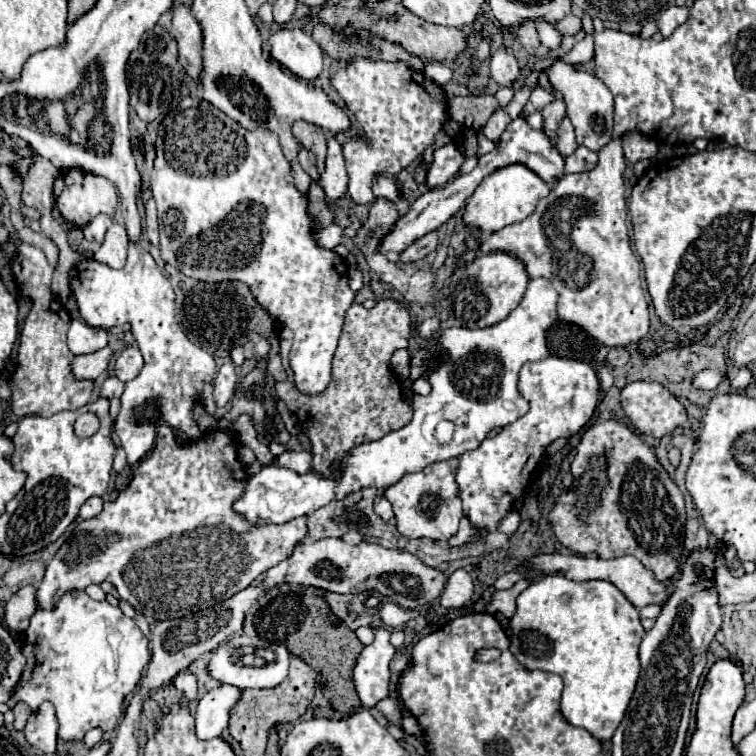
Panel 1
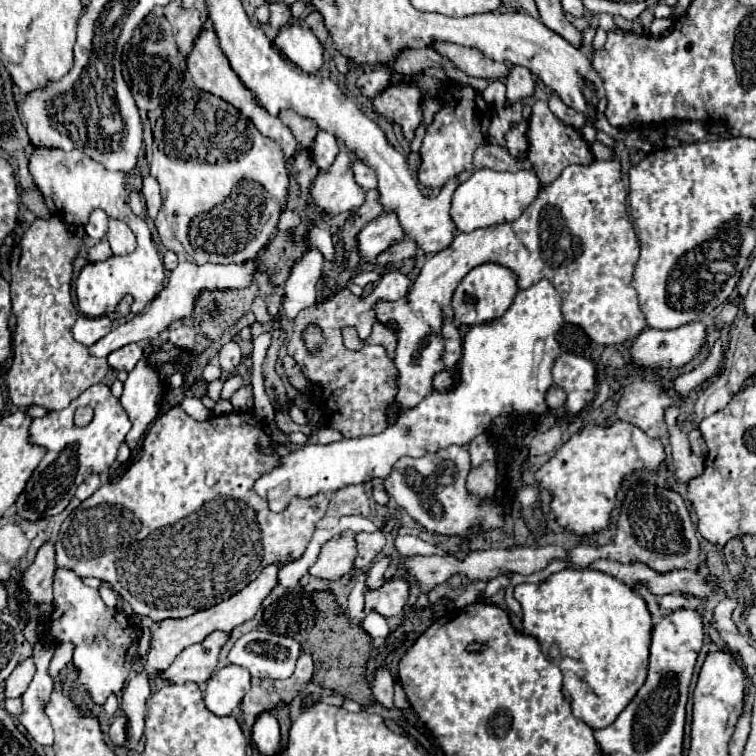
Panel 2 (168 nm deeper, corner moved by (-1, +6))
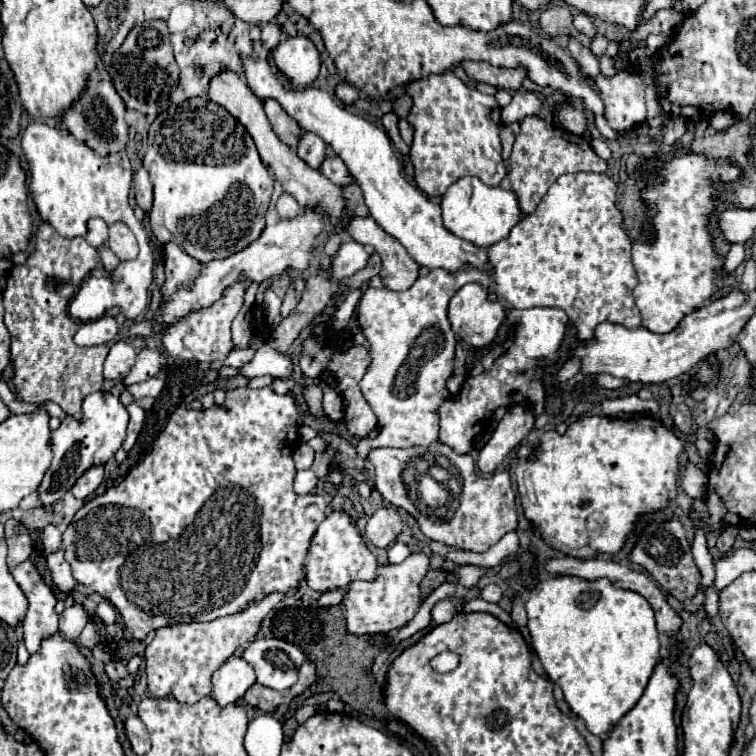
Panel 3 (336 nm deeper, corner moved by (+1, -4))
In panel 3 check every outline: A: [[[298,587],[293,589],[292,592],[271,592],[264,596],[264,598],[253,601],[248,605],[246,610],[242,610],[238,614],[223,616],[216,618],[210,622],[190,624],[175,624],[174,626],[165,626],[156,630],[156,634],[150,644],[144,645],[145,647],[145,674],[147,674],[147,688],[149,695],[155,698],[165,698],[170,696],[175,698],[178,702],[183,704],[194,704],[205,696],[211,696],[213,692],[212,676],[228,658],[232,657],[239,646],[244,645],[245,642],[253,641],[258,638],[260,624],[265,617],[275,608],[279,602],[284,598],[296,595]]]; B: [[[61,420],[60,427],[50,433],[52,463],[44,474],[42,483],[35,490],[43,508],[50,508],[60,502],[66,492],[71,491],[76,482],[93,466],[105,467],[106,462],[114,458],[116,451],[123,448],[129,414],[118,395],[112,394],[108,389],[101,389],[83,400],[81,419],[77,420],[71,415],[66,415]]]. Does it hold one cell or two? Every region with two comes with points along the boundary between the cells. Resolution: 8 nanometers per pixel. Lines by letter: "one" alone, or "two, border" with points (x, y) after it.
A: one
B: one

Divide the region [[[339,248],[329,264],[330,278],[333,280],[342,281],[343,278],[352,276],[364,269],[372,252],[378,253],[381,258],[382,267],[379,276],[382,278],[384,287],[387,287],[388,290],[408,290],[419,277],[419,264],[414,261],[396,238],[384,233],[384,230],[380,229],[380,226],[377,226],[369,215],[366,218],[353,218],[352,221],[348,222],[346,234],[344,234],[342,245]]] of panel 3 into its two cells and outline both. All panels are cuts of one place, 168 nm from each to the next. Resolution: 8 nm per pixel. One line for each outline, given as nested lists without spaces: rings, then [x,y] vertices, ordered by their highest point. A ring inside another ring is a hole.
[[[353,218],[346,226],[346,234],[364,247],[378,253],[382,261],[380,278],[384,287],[392,291],[405,291],[418,279],[419,264],[373,218]]]
[[[344,234],[342,245],[329,264],[330,278],[342,281],[364,269],[370,259],[372,250]]]

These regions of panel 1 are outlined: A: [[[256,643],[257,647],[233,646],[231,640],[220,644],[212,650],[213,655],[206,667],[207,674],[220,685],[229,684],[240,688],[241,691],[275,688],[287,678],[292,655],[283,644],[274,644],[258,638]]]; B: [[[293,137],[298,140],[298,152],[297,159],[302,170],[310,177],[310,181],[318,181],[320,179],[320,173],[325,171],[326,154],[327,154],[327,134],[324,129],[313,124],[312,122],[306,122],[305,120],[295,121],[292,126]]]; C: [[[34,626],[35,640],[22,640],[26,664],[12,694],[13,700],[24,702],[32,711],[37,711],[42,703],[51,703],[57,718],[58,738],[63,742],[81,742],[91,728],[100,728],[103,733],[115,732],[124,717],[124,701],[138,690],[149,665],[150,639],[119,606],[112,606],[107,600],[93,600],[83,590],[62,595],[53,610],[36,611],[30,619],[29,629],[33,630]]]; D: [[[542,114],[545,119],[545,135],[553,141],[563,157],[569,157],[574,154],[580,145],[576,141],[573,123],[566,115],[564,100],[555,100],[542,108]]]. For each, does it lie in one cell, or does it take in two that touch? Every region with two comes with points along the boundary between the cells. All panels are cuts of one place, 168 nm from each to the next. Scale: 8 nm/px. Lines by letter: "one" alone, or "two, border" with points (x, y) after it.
A: one
B: two, border (298, 143), (301, 143), (313, 155), (319, 173)
C: one
D: two, border (565, 114), (556, 125), (554, 142)

